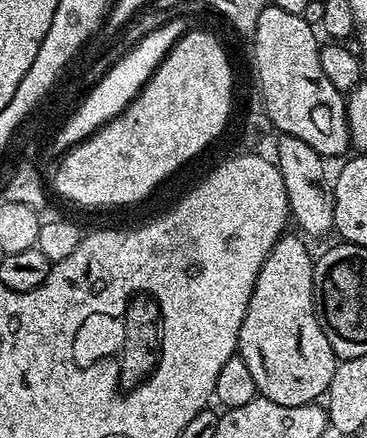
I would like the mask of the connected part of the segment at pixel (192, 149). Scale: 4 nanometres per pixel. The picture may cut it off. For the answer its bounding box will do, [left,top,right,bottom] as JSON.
[56,31,232,208]

